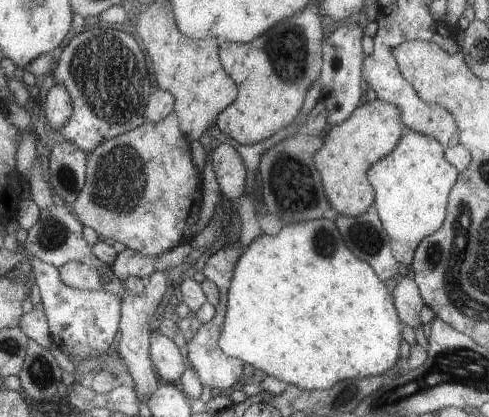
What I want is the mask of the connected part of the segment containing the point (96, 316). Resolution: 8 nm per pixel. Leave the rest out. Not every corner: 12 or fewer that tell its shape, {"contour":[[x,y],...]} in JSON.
{"contour":[[30,262],[51,340],[82,362],[112,349],[120,296]]}

